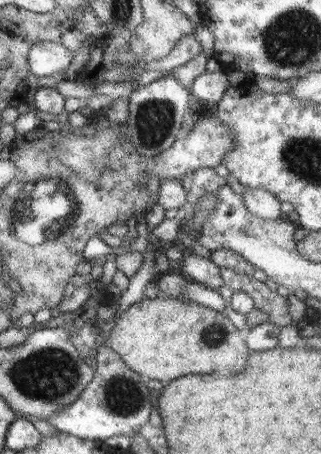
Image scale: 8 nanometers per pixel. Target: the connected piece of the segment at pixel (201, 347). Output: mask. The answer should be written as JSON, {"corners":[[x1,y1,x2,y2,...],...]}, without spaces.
{"corners":[[163,296,145,298,120,312,114,321,114,328,108,334,105,346,114,350,134,372,146,380,159,380,162,384,168,384,186,374,212,374,220,370,220,364,230,364,232,372,242,372,250,354,245,335,222,312,191,300]]}

